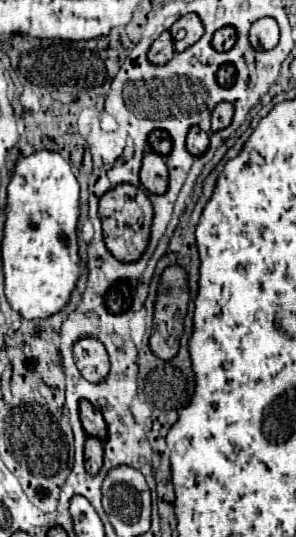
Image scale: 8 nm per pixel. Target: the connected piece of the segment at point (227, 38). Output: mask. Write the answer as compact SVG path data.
M226 26L226 28L220 28L220 30L214 34L214 38L212 38L212 48L214 48L216 52L228 52L228 50L234 46L234 42L236 42L236 30L230 28L230 26Z

